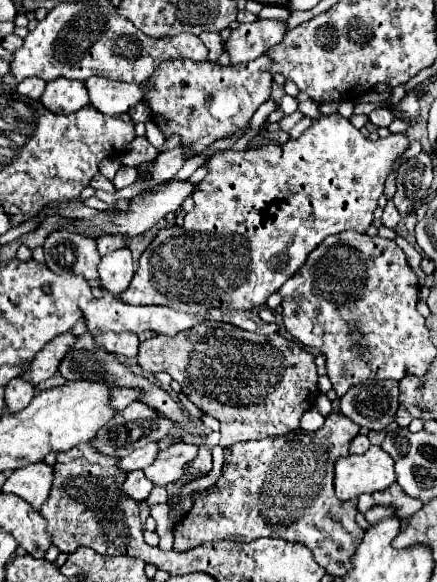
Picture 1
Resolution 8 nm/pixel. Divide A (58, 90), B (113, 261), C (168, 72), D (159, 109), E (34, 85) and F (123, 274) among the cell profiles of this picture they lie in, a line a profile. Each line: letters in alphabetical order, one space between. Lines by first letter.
A
B F
C D
E

